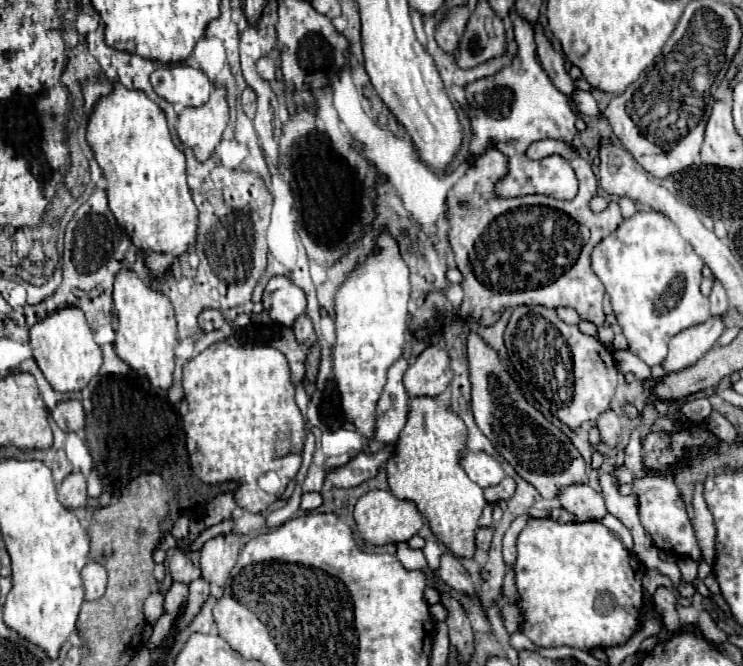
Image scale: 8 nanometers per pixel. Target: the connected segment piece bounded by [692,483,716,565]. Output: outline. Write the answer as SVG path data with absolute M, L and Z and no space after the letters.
M702 483L694 485L694 533L698 539L698 545L702 549L702 559L712 565L714 563L714 537L716 537L716 529L714 529L714 521L712 521L712 513L706 507L704 501L704 489Z

